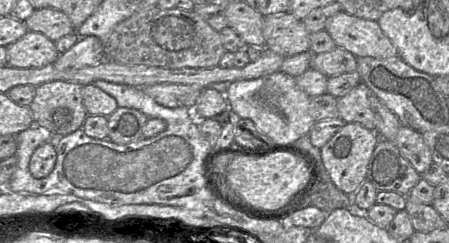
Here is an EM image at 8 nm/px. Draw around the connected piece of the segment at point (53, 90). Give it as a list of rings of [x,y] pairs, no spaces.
[[[66,81],[37,86],[29,108],[34,125],[49,130],[53,139],[82,128],[88,116],[83,104],[82,86]]]

